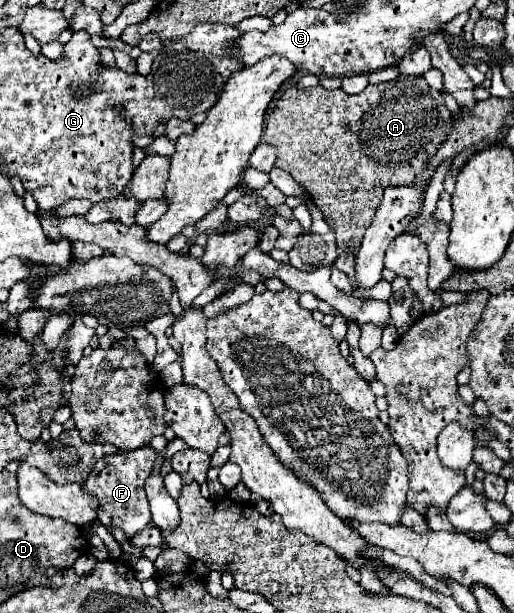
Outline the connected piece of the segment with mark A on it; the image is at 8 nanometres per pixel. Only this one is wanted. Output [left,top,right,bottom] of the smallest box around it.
[263,75,451,253]

